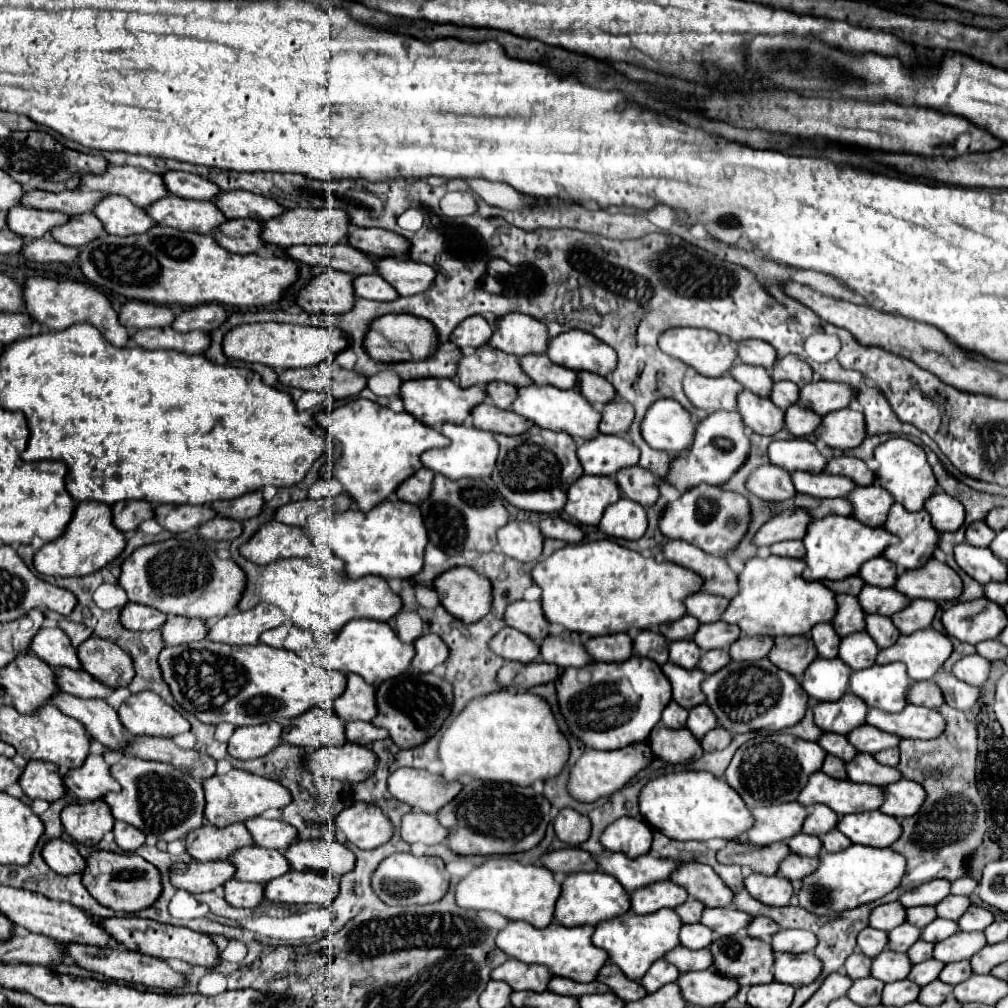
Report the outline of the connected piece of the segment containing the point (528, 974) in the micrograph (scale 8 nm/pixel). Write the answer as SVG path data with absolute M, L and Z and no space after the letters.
M508 959L492 971L492 979L508 983L514 991L544 991L550 977L544 965L528 965L518 959Z

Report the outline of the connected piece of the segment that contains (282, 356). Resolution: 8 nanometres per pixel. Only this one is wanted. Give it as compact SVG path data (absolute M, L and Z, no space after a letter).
M246 323L230 329L224 335L224 355L230 359L242 359L248 363L262 363L274 369L294 369L294 367L312 367L320 361L344 351L348 339L336 327L304 327L304 325L286 325L286 323Z

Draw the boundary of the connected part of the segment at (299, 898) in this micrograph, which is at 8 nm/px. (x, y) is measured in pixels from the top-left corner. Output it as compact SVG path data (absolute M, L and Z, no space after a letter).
M288 871L264 885L264 899L274 903L330 905L338 895L338 879L314 871Z

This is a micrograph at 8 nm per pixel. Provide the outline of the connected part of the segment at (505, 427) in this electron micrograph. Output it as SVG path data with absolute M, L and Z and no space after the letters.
M480 403L472 407L470 417L472 417L474 427L492 431L492 433L502 433L502 435L518 435L520 431L526 431L528 427L532 427L528 419L516 415L514 411L498 409L490 403Z

